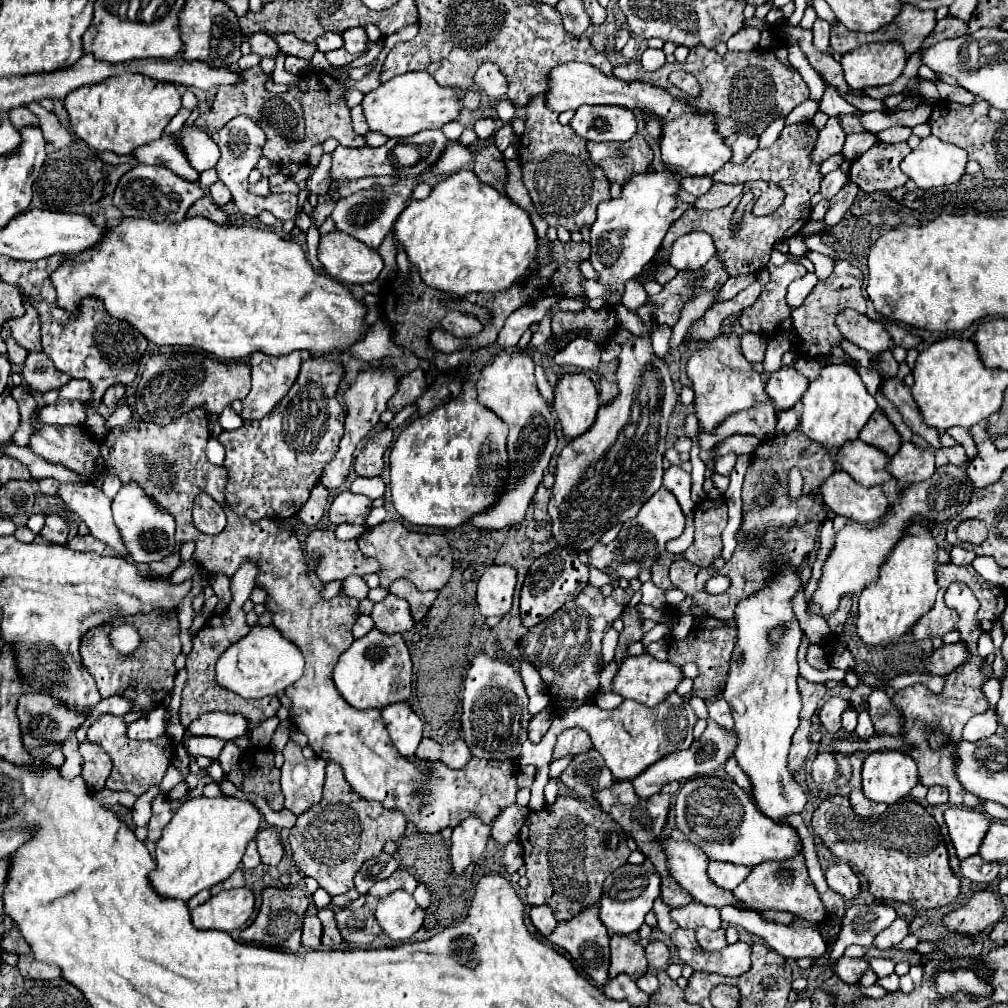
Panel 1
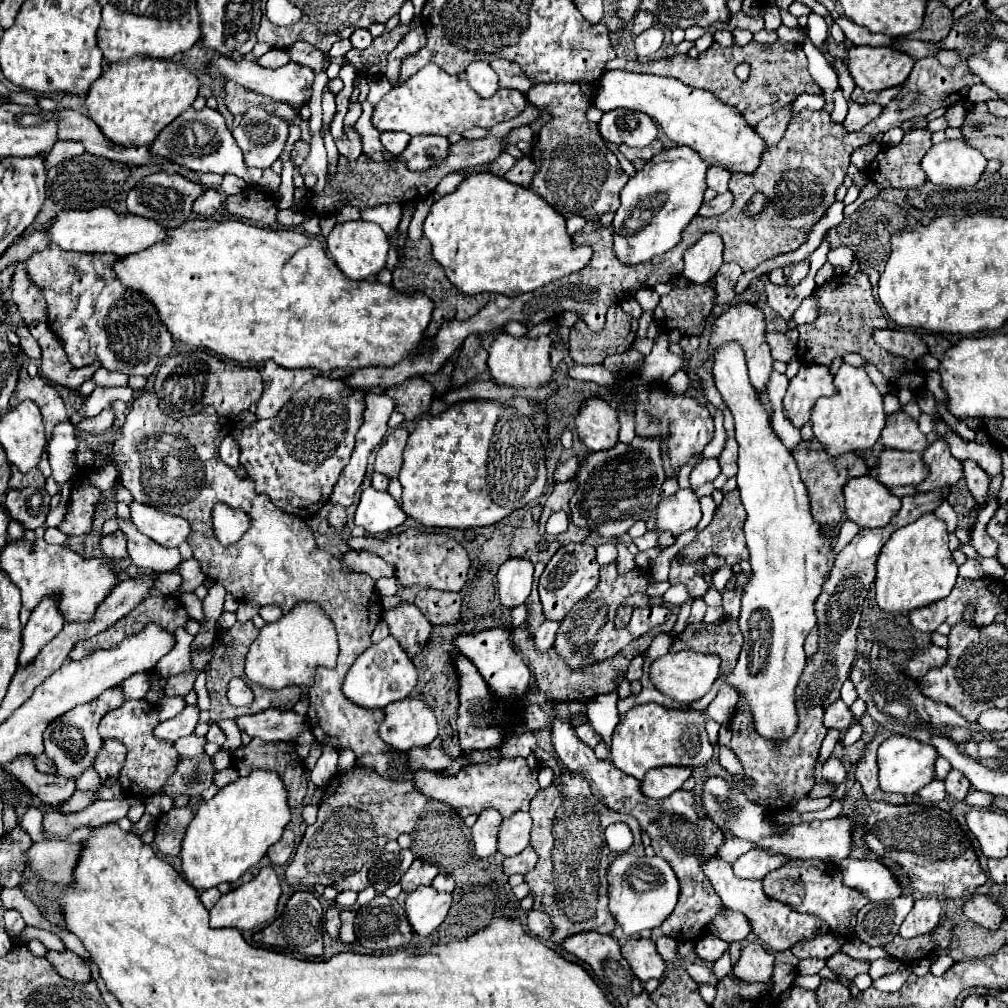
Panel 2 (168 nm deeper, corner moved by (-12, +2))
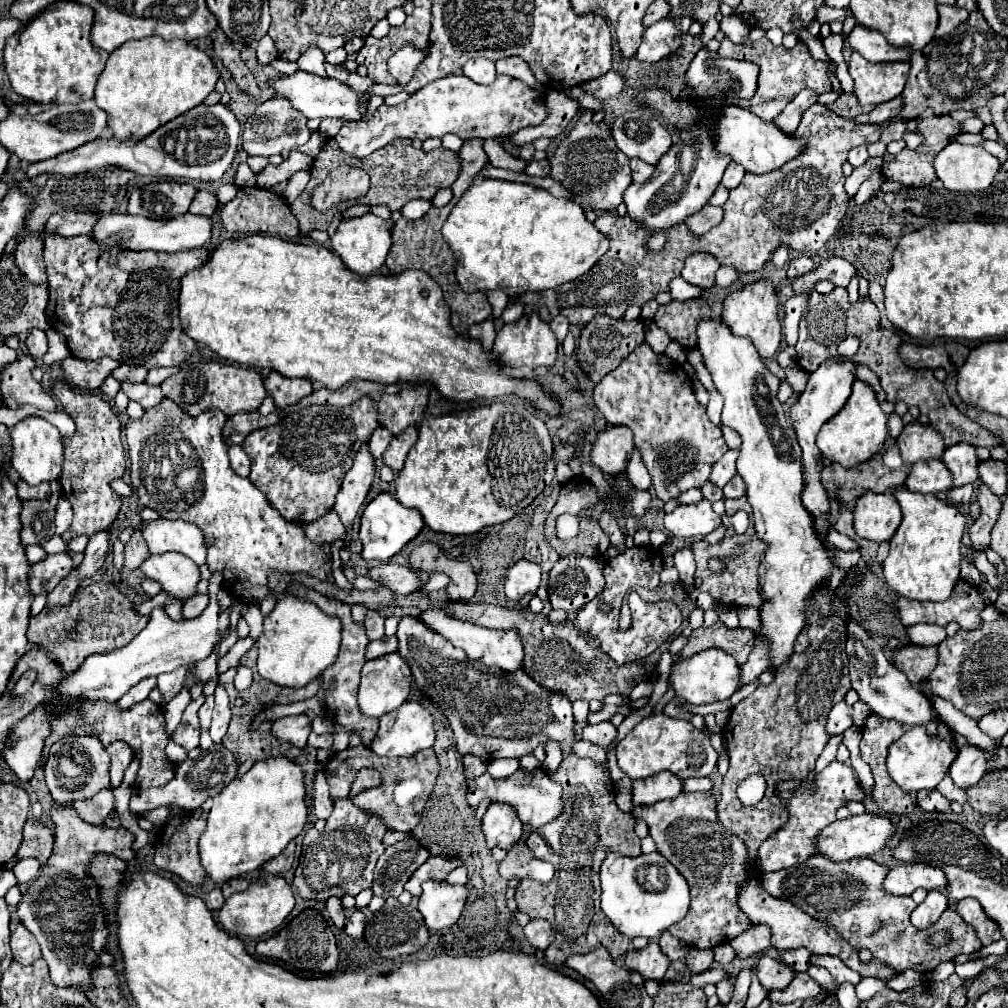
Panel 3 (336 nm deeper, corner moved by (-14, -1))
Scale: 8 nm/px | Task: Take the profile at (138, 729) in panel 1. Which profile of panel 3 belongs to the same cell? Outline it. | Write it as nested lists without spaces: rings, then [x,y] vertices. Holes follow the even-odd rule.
[[[204,696],[192,700],[184,714],[182,714],[182,722],[180,726],[174,730],[172,740],[180,746],[184,746],[186,750],[192,750],[198,746],[198,736],[200,736],[200,726],[198,726],[198,708],[204,704]]]

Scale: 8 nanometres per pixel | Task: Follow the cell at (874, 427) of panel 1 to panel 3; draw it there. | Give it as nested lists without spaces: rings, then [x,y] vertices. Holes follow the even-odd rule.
[[[920,422],[906,424],[902,434],[896,438],[896,444],[906,464],[914,464],[918,460],[940,458],[946,448],[942,436],[932,426],[924,426]]]

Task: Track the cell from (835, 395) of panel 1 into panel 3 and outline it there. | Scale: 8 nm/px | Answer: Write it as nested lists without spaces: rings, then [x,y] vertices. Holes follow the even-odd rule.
[[[856,380],[852,386],[852,394],[842,406],[842,410],[834,418],[830,418],[818,432],[816,444],[824,458],[828,458],[830,462],[838,462],[844,468],[852,468],[874,456],[882,448],[884,440],[886,440],[886,414],[876,398],[876,392],[872,390],[870,384]]]

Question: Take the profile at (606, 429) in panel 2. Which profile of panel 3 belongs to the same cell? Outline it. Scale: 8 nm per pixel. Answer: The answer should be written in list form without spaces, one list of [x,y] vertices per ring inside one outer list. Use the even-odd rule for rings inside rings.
[[[604,426],[592,444],[590,460],[604,474],[620,474],[626,472],[626,462],[632,450],[632,432],[624,426]]]

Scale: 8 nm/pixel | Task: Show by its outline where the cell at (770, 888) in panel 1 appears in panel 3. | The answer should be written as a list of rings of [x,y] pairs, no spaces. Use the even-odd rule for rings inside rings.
[[[810,856],[810,860],[804,860],[802,864],[796,864],[794,868],[770,872],[762,876],[764,888],[782,900],[788,900],[802,908],[808,916],[818,918],[830,926],[834,926],[844,940],[848,940],[854,948],[862,950],[868,948],[876,960],[892,966],[896,972],[904,970],[916,970],[916,972],[928,972],[934,970],[940,962],[952,960],[958,954],[972,954],[982,944],[970,924],[966,924],[956,910],[945,910],[939,920],[929,930],[918,932],[910,924],[910,914],[916,908],[914,900],[908,896],[892,896],[882,892],[882,880],[886,876],[888,868],[876,864],[870,858],[854,858],[848,862],[830,862],[824,856]],[[878,922],[884,922],[882,936],[876,934]],[[852,926],[858,926],[856,932],[852,932]],[[946,930],[952,940],[942,946],[930,944],[930,935]]]

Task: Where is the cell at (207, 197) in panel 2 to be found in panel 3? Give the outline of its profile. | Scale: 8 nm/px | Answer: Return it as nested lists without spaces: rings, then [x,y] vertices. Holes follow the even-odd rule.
[[[200,190],[190,206],[190,212],[198,214],[198,216],[212,216],[216,212],[216,208],[218,208],[218,198],[212,192]]]

